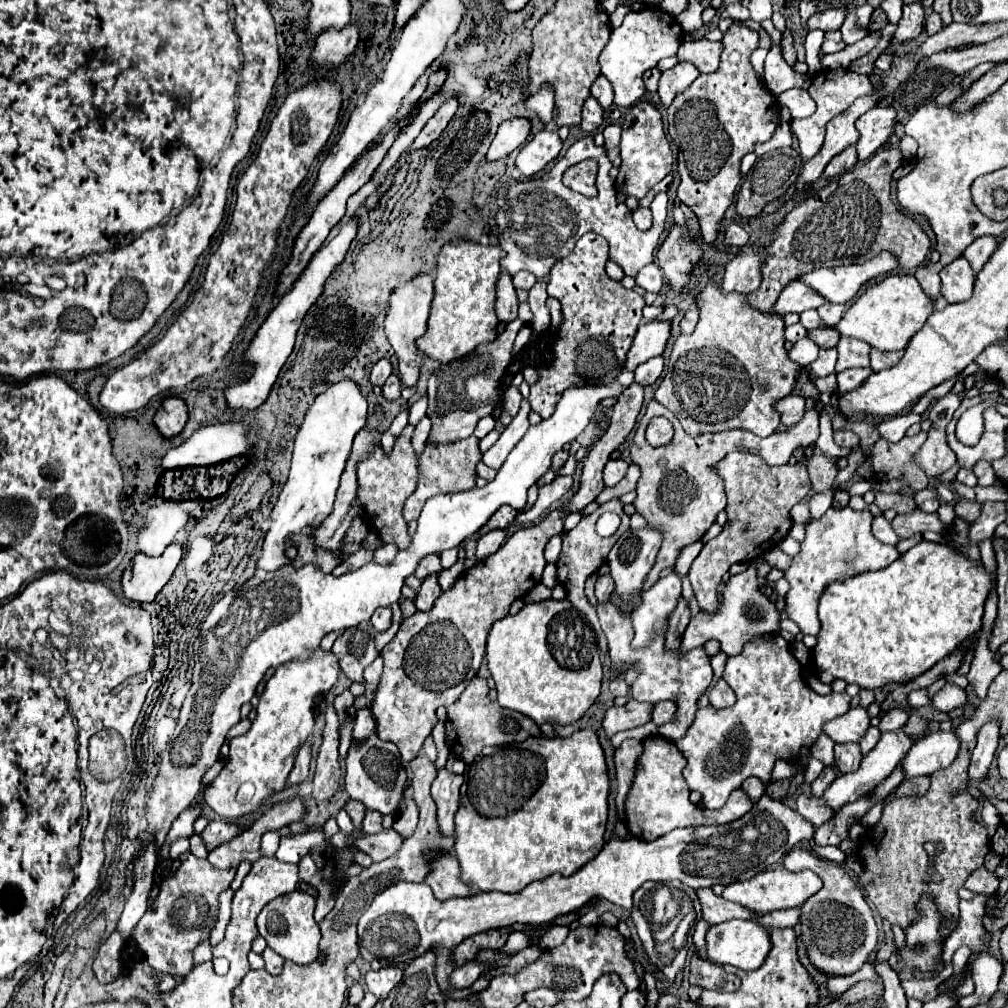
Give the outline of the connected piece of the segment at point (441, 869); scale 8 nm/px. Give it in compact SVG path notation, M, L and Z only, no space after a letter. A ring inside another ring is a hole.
M435 853L435 859L431 861L431 873L425 879L425 883L429 883L429 887L433 889L433 895L439 901L473 895L473 887L461 881L459 861L447 853Z

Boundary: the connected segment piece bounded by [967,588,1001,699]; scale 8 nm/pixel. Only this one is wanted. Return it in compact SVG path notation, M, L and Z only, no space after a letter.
M996 588L992 589L985 603L983 625L975 647L975 654L967 679L979 699L985 699L989 685L1001 673L1001 665L995 661L995 655L989 653L989 637L992 633L998 613L998 596Z

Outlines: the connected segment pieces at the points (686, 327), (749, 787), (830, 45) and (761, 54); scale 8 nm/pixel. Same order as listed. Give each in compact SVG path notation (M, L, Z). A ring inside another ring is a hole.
M691 305L691 309L685 313L685 317L681 321L681 331L683 333L693 333L697 321L699 321L699 309L697 309L697 305Z
M749 777L745 783L743 783L743 787L741 789L745 789L745 793L749 795L749 799L753 801L753 803L757 803L759 799L761 799L761 795L763 795L763 791L765 791L765 785L761 783L761 781L757 781L757 777Z
M827 31L823 45L821 45L821 53L835 53L841 51L845 47L845 43L839 37L839 31Z
M755 49L753 53L751 53L751 65L753 65L753 71L757 73L757 75L761 75L763 77L763 63L765 63L765 55L767 55L767 49Z

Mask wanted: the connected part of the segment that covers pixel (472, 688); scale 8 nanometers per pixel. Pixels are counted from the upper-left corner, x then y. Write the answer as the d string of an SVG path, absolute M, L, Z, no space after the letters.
M473 677L461 697L447 707L447 723L445 723L445 739L449 745L449 751L461 757L465 763L471 763L475 755L481 753L485 745L505 745L505 743L515 743L523 741L527 737L537 737L539 727L525 715L509 709L501 709L495 701L487 697L489 687L487 679L483 677Z

